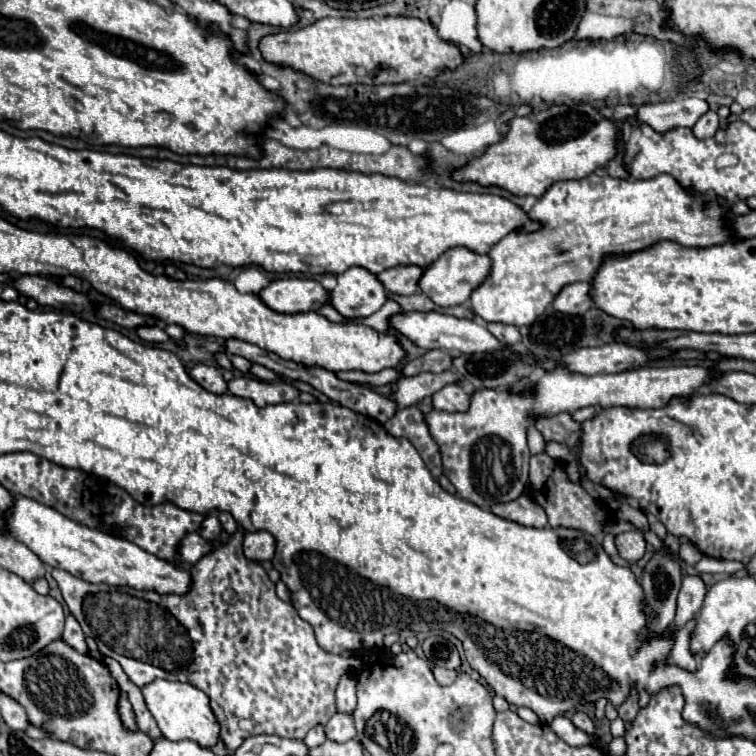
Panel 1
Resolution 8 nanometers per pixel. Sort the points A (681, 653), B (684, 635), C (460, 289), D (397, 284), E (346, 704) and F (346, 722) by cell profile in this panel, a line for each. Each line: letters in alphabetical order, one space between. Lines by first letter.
A B
C
D
E
F

